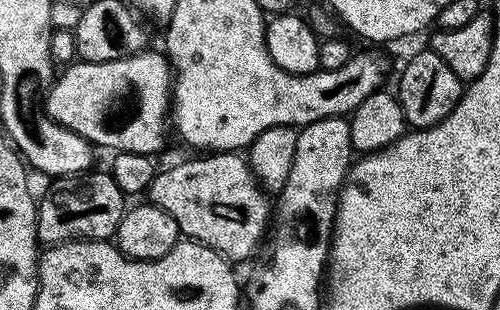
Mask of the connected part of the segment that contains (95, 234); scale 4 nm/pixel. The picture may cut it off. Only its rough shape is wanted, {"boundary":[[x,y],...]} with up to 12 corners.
{"boundary":[[111,171],[58,176],[36,209],[41,245],[111,241],[126,197]]}

